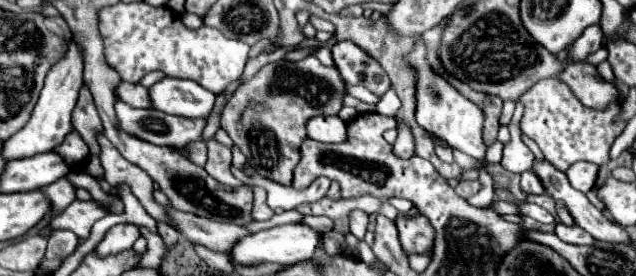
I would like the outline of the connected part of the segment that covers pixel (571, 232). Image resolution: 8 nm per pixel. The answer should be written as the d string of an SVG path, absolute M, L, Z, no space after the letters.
M557 223L555 235L557 235L561 241L573 243L573 245L591 245L591 243L595 243L595 237L587 235L587 231L583 231L579 225L567 227L567 225L563 225L563 223Z

